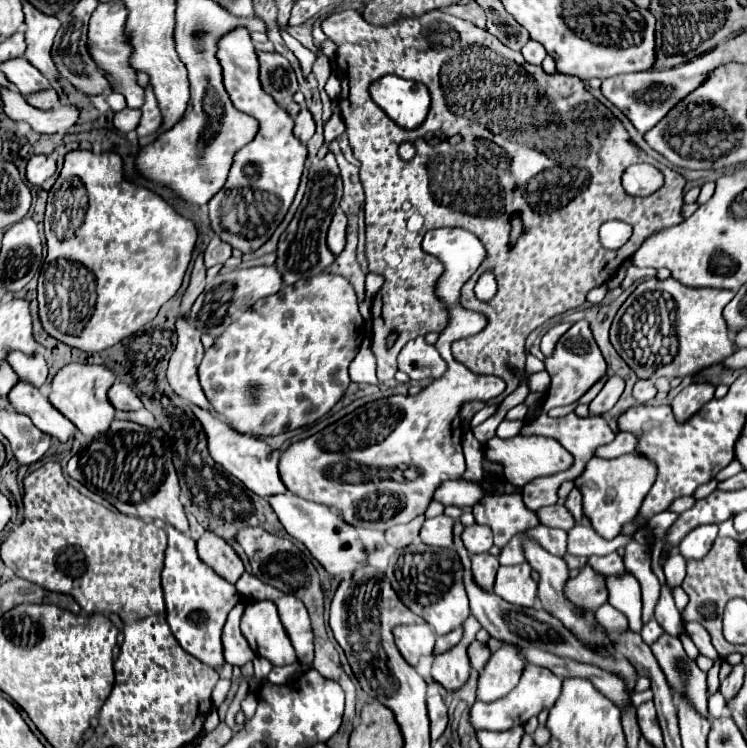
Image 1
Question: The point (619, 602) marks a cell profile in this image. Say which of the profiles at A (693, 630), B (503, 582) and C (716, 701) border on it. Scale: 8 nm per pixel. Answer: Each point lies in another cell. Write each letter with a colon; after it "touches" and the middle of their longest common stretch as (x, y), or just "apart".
A: apart
B: apart
C: apart

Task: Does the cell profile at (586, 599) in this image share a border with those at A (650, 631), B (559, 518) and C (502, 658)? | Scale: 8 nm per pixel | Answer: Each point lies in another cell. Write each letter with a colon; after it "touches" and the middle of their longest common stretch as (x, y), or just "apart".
A: apart
B: apart
C: apart

